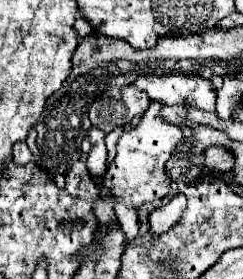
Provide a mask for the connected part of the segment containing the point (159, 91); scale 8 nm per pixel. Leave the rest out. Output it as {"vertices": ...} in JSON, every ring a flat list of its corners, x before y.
{"vertices":[[142,75,134,81,152,101,166,105,194,105,206,111,216,111,216,89,210,79,198,75]]}

